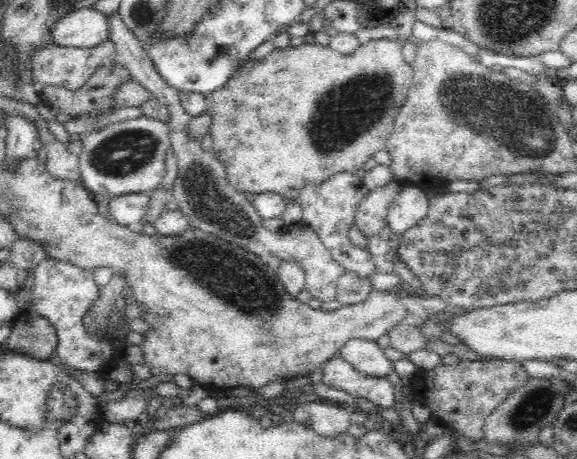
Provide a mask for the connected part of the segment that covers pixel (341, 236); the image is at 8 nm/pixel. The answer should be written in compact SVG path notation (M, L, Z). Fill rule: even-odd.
M346 171L336 173L319 185L306 185L300 188L298 203L302 209L301 222L316 232L332 258L346 271L370 277L378 272L379 264L371 259L371 255L364 248L350 243L348 238L348 228L355 222L356 211L361 200L367 195L362 184L363 179L357 174Z

